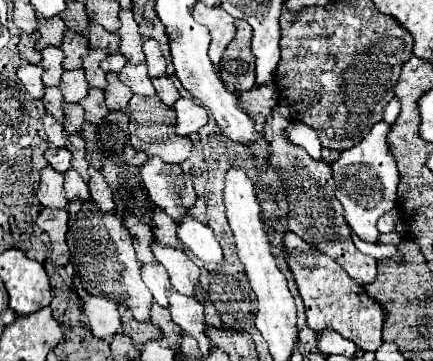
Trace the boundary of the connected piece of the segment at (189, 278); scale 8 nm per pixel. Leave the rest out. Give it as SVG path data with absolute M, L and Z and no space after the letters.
M154 244L152 252L154 252L156 260L168 270L174 290L182 292L184 296L194 296L196 286L198 286L198 278L200 278L200 270L190 260L190 256L182 250L168 248L162 244Z

